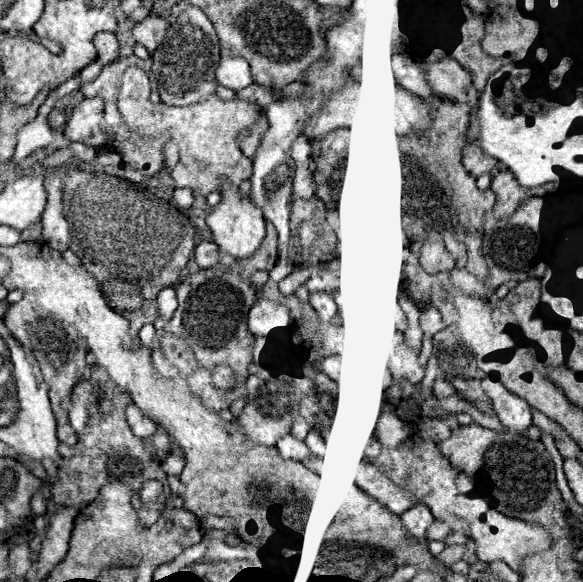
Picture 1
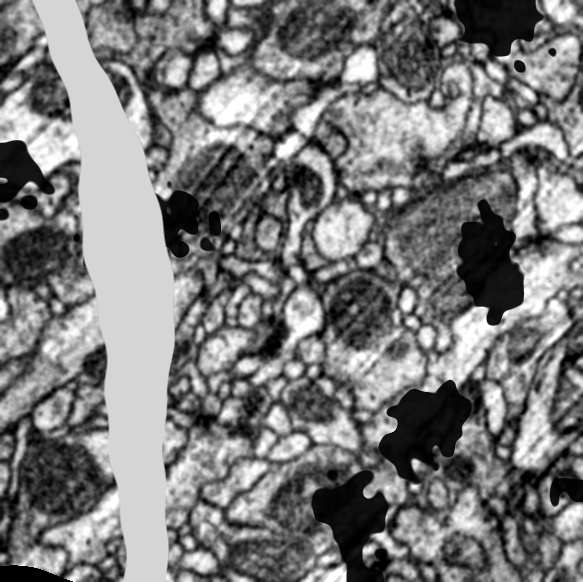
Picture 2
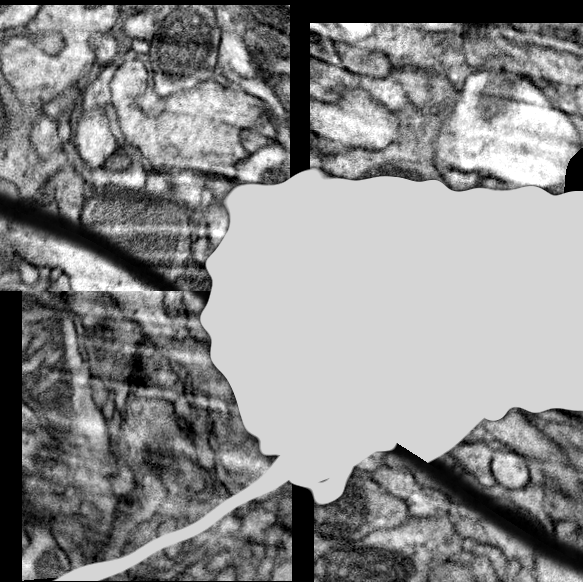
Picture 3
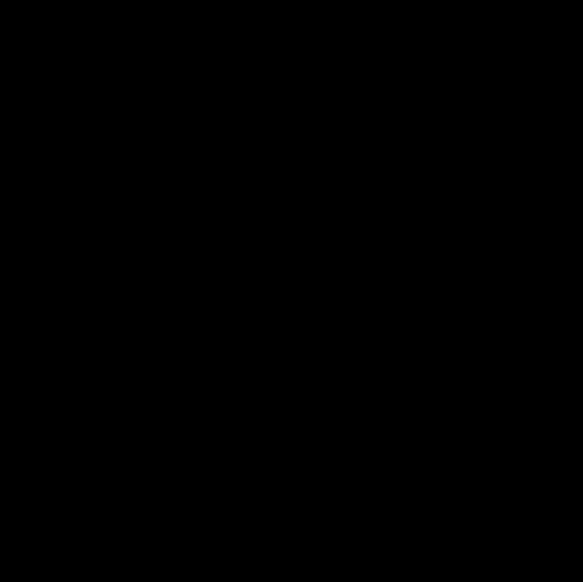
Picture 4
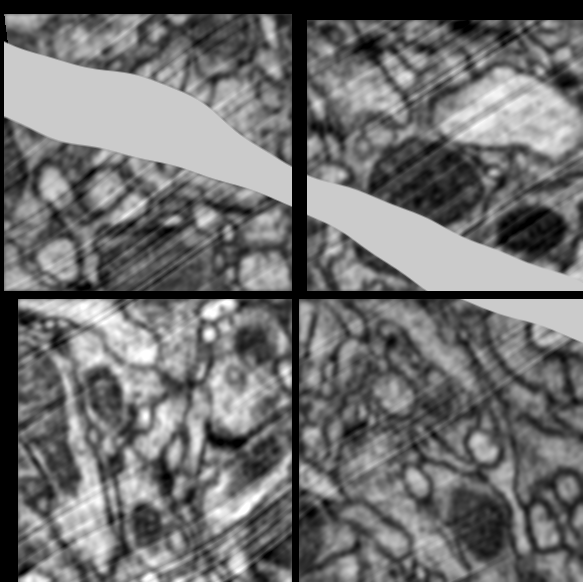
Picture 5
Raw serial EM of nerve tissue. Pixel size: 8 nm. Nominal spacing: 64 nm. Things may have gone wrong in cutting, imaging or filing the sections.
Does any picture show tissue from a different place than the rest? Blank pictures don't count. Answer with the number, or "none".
none

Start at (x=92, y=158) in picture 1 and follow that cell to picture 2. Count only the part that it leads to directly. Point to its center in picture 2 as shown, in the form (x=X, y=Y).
(x=546, y=134)

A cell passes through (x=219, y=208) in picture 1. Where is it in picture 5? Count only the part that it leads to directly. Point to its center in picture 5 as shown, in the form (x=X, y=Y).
(x=264, y=277)

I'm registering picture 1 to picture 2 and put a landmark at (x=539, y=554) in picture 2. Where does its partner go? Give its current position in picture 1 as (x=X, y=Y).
(x=29, y=552)

